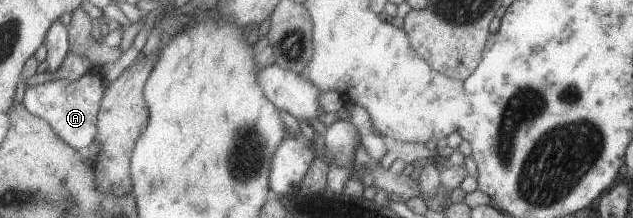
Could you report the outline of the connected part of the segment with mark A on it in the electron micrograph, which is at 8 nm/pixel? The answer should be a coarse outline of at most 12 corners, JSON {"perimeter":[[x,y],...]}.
{"perimeter":[[75,81],[26,87],[21,104],[63,143],[88,152],[108,83]]}

